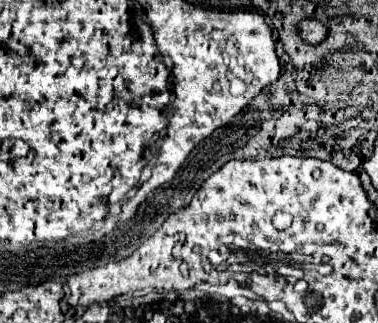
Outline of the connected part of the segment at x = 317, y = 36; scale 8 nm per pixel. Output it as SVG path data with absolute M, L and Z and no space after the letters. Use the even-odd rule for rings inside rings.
M310 18L310 20L300 22L300 34L302 34L302 38L304 38L308 44L318 44L318 42L322 42L324 36L328 34L328 28L326 28L322 22Z

